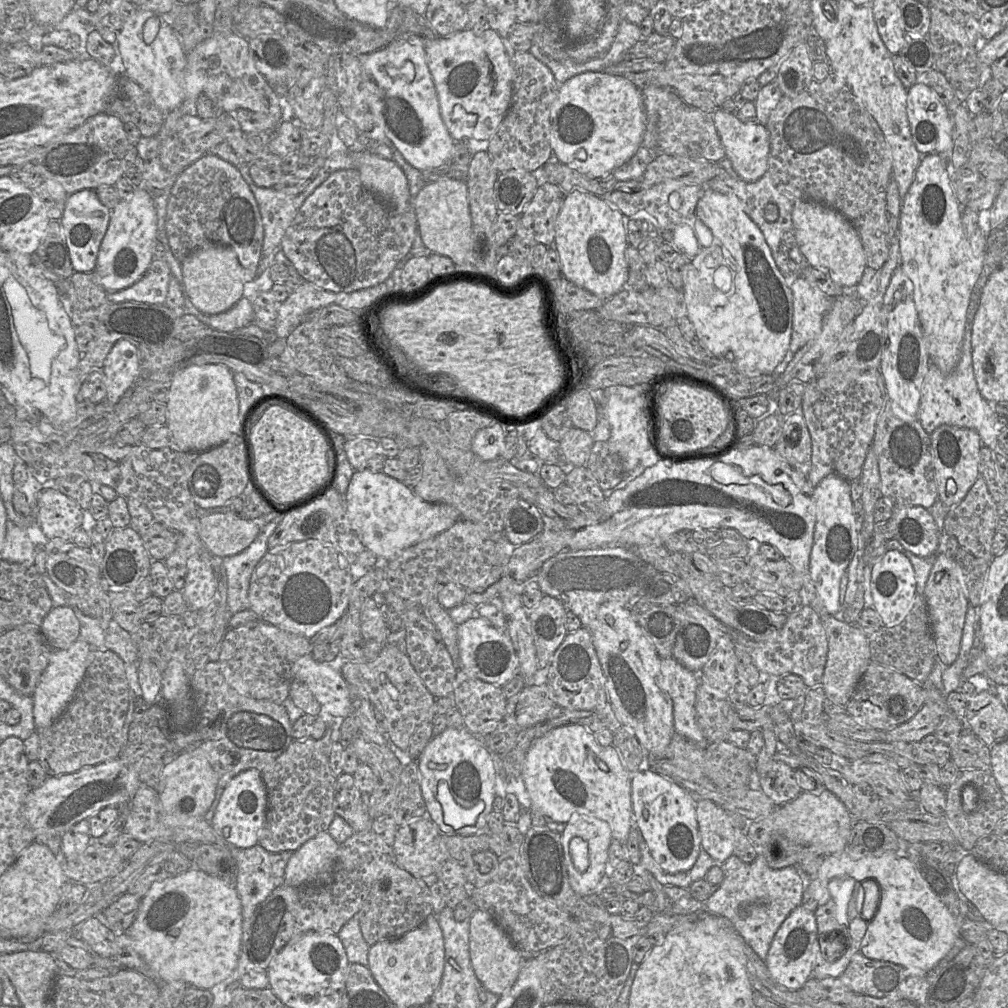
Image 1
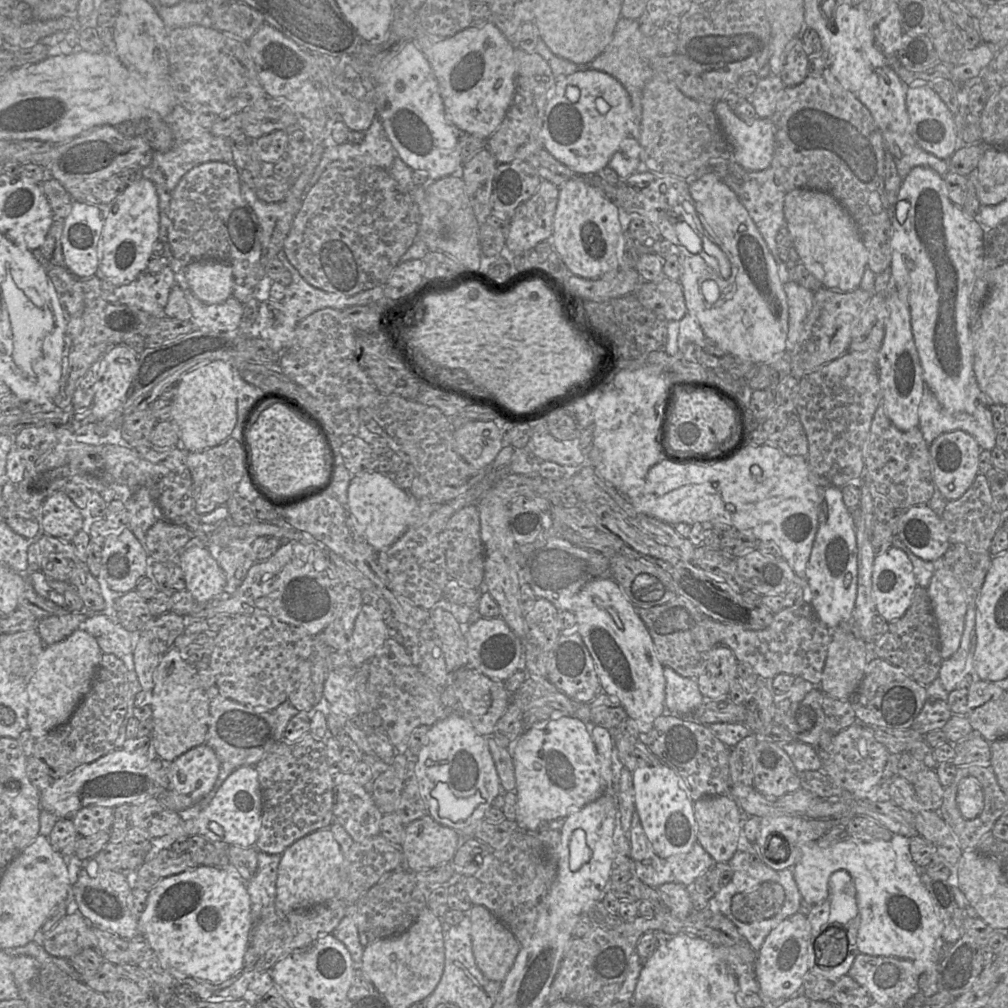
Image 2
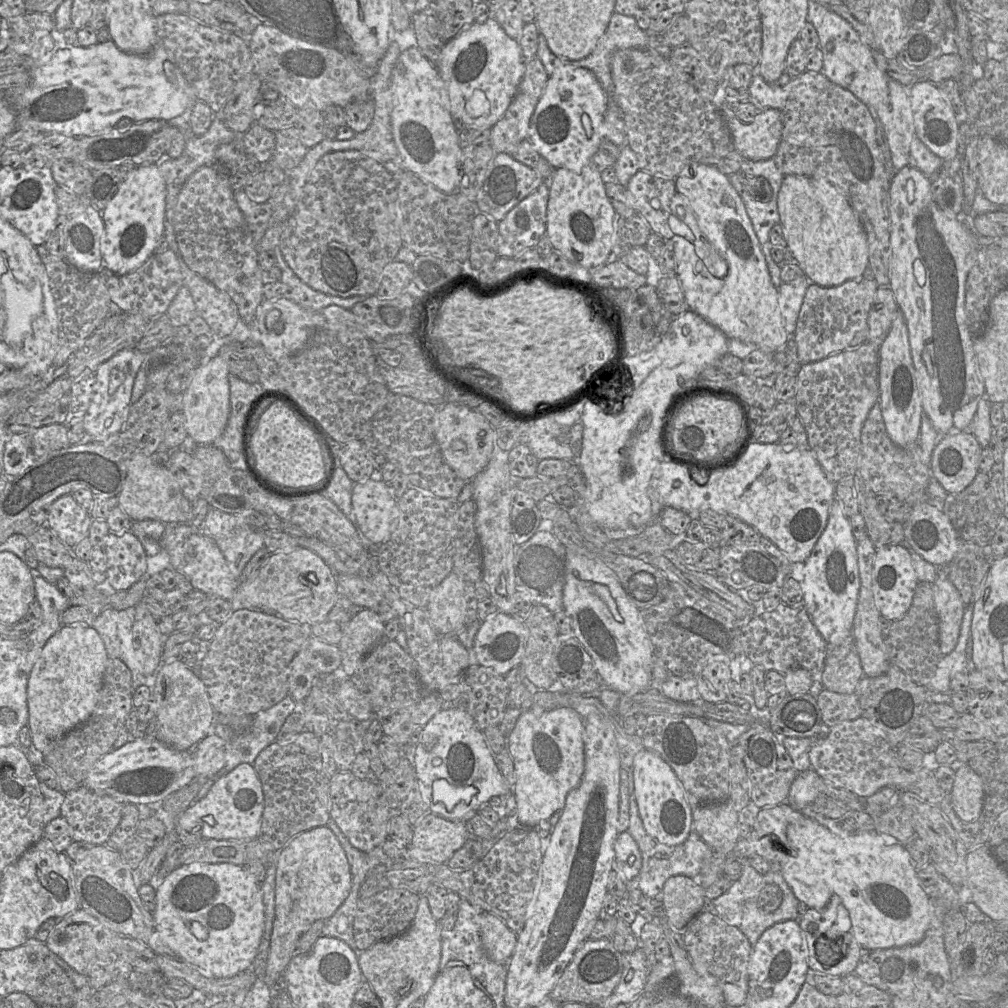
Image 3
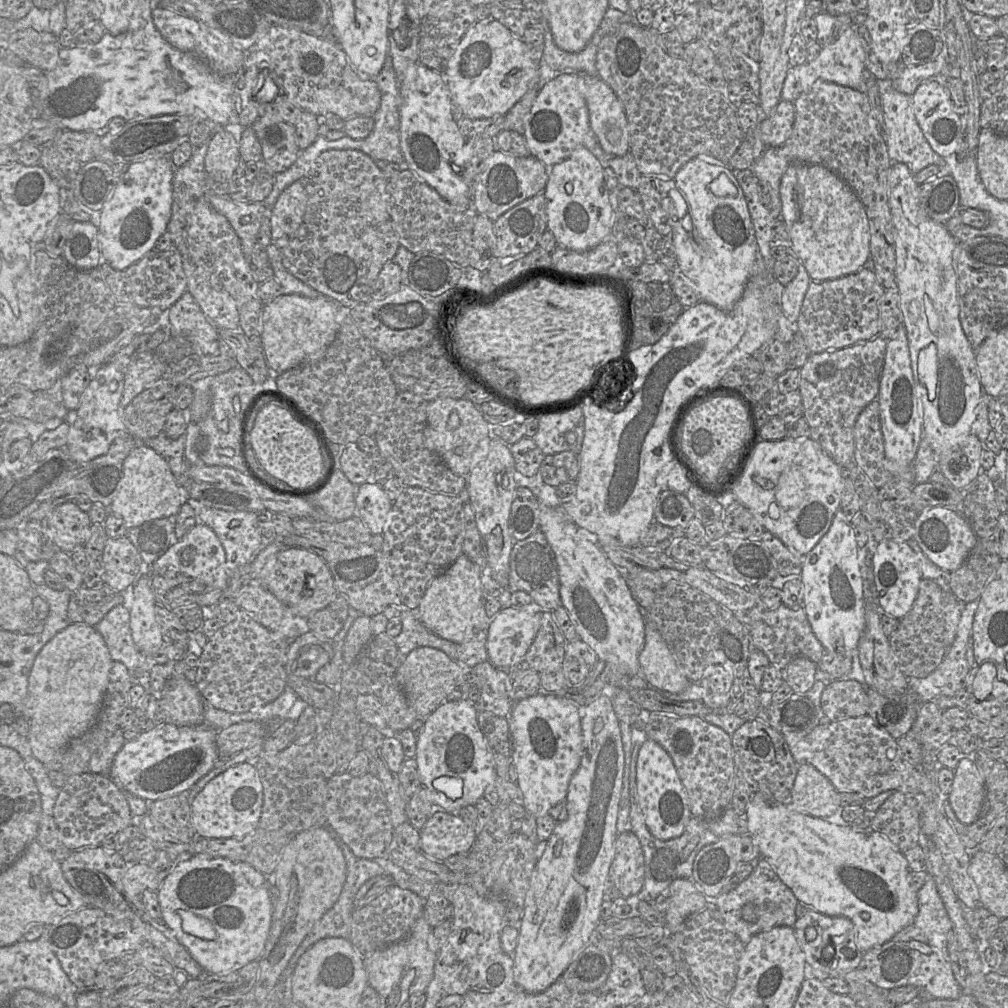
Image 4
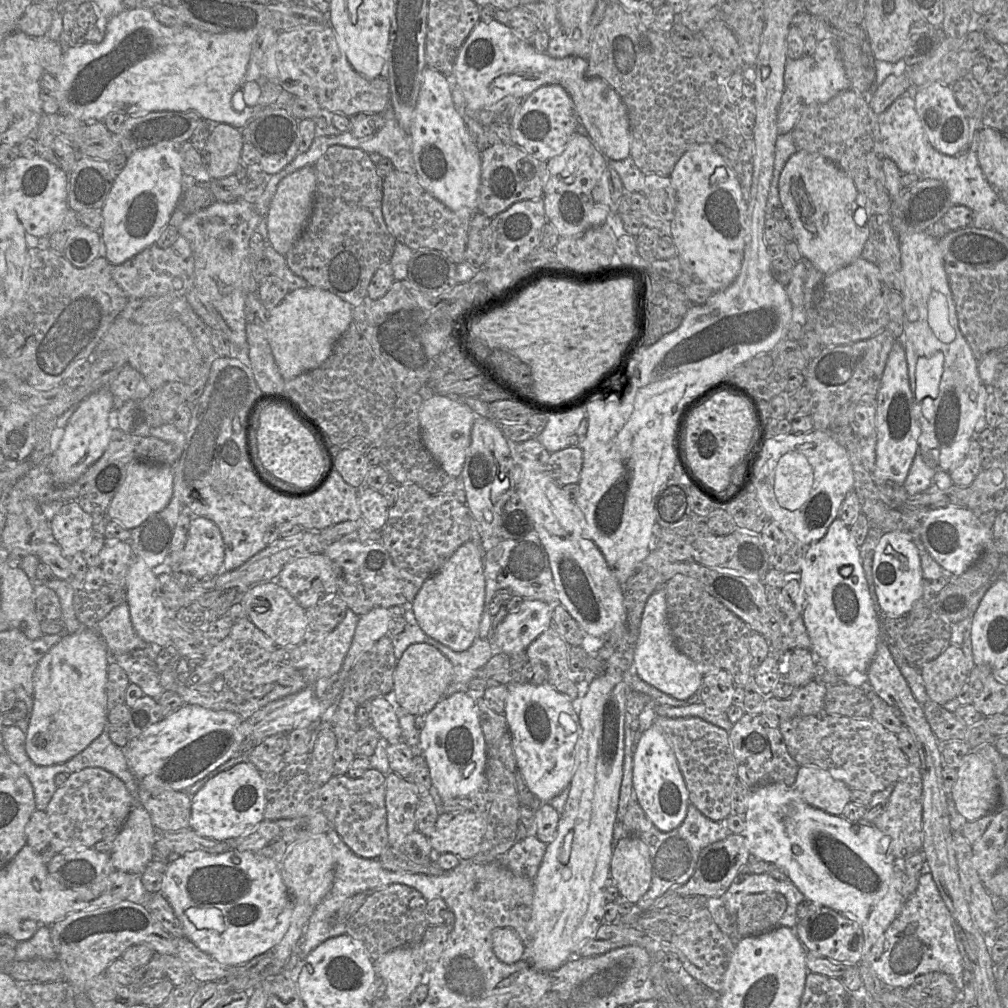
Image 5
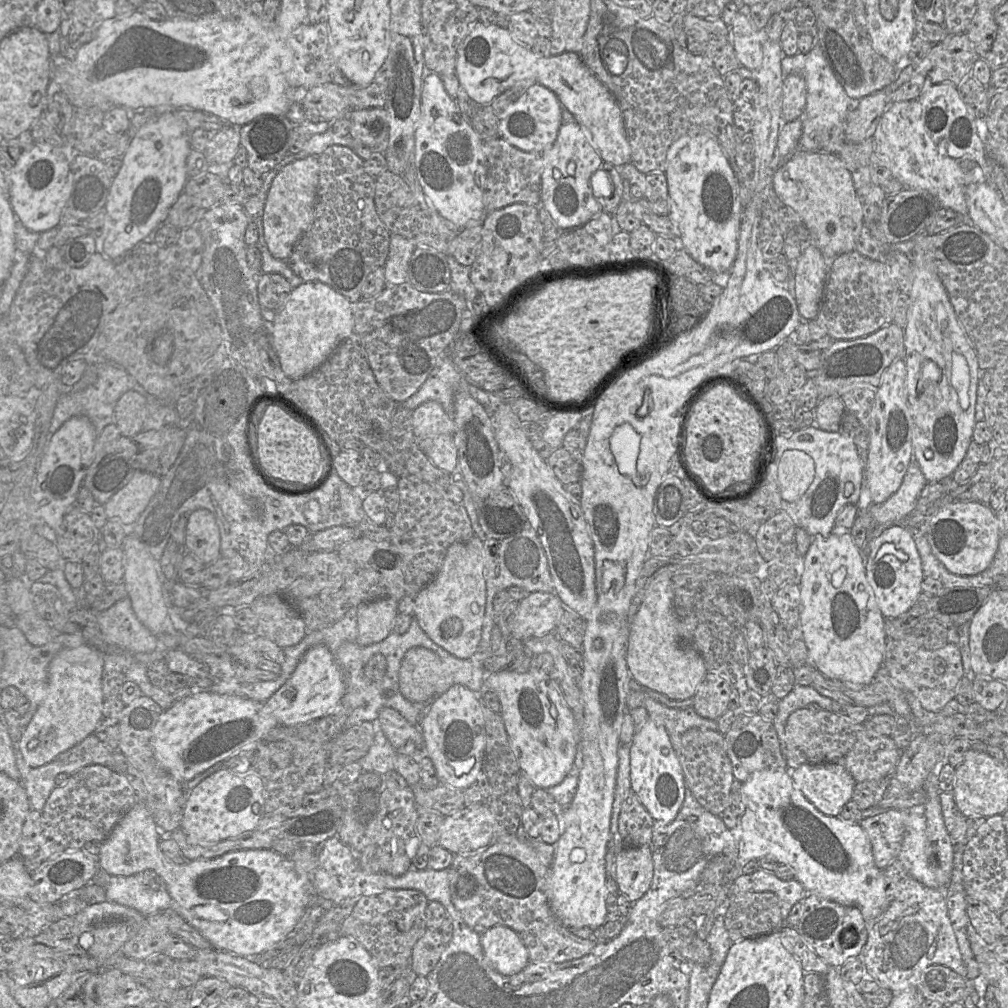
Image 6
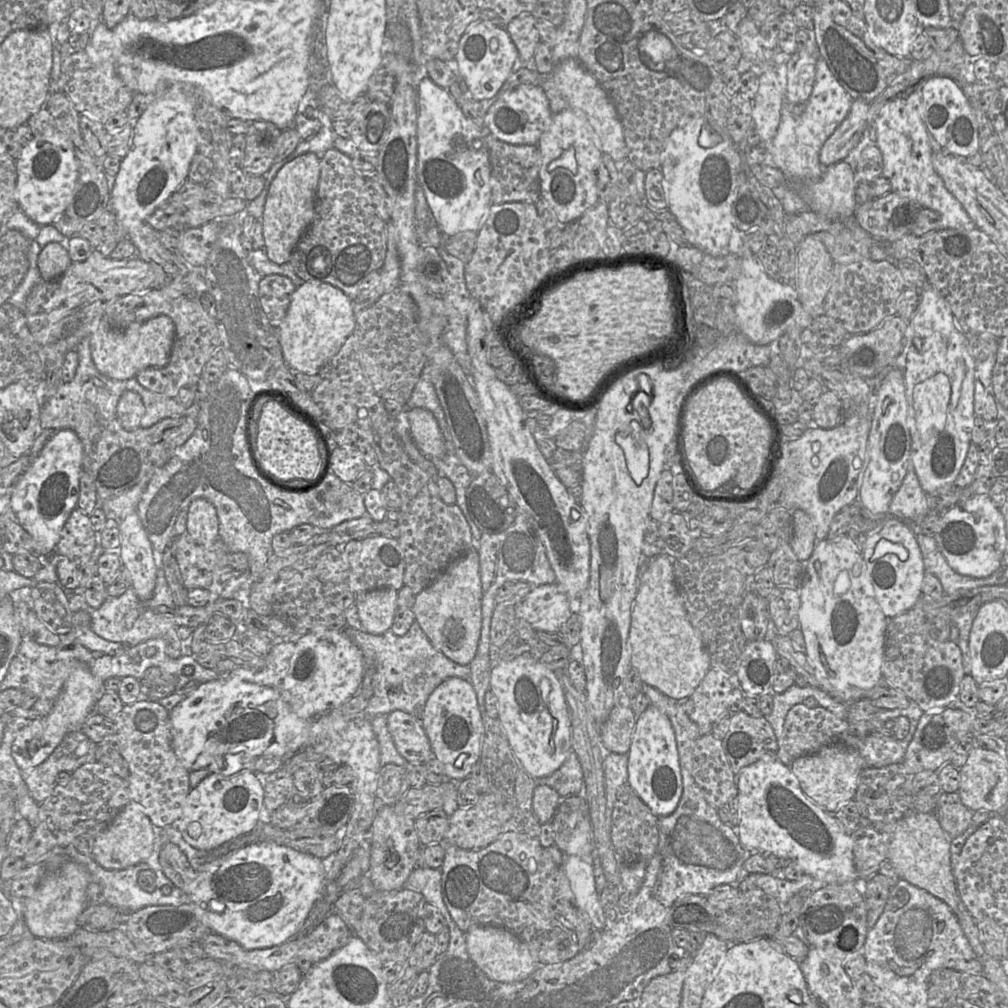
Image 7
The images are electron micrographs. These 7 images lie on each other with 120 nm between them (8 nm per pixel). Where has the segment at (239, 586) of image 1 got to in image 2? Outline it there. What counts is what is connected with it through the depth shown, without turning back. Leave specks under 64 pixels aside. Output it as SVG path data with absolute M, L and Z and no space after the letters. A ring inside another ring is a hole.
M258 536L232 540L227 546L208 544L212 556L225 573L225 592L234 592L243 583L267 540L265 536Z

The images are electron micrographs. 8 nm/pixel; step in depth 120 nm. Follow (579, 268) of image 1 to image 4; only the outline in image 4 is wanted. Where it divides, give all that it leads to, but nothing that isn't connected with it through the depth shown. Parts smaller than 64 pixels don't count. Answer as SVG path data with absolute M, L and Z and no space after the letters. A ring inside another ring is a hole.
M582 144L563 161L546 166L548 166L549 178L544 195L548 230L553 233L559 246L574 251L586 251L595 247L611 234L613 226L613 208L610 191L605 183L604 163Z

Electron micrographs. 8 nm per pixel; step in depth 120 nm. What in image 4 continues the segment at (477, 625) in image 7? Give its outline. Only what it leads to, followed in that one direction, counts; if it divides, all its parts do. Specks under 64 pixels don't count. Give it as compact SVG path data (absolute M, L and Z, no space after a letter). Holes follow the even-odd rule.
M461 554L455 562L429 584L417 609L423 625L437 636L454 643L471 637L473 614L482 598L482 575L478 566Z

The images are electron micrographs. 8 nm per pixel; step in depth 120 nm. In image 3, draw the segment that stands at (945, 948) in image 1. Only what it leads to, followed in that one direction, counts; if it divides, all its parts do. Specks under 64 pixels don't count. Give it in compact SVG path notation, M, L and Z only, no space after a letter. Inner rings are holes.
M809 818L788 825L786 843L776 835L774 837L786 849L778 870L795 897L809 908L824 909L831 897L837 895L849 912L853 935L861 948L903 947L917 944L924 938L933 918L933 905L919 883L916 875L918 868L915 868L905 846L896 838L877 831L847 833L841 828L827 828Z

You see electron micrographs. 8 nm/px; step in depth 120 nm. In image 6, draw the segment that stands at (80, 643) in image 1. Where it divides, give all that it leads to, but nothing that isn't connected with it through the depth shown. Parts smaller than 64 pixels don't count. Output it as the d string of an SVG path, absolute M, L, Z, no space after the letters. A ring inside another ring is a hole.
M86 643L64 649L51 660L48 667L48 692L18 743L18 749L27 765L32 768L45 765L94 734L104 719L103 656L104 653Z

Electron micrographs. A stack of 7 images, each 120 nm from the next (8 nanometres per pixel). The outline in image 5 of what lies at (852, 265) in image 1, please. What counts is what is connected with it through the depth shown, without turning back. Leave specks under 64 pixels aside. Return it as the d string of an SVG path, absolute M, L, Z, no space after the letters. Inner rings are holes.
M797 150L786 162L779 195L794 231L794 240L809 266L824 275L861 257L869 239L869 218L852 178L820 154Z

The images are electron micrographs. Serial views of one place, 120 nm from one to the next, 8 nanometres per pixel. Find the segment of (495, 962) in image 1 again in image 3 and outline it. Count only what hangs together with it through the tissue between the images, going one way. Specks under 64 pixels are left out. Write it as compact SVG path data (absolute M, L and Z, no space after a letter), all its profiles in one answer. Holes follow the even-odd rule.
M482 912L479 919L483 948L494 962L507 964L517 943L517 934L496 915Z

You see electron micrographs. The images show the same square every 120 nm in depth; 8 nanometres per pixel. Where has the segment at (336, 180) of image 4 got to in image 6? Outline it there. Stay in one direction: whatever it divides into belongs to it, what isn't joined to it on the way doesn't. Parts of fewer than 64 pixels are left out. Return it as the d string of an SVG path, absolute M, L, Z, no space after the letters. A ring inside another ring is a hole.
M332 145L325 149L318 156L319 161L319 184L317 188L315 202L315 217L310 228L301 236L294 246L290 257L286 260L292 271L299 276L304 282L322 282L333 288L335 291L346 297L352 304L356 304L361 300L362 286L366 278L377 268L384 266L388 257L390 248L390 231L381 221L375 206L375 182L376 178L368 174L364 168L364 160L359 157L355 151L349 147L342 145Z

